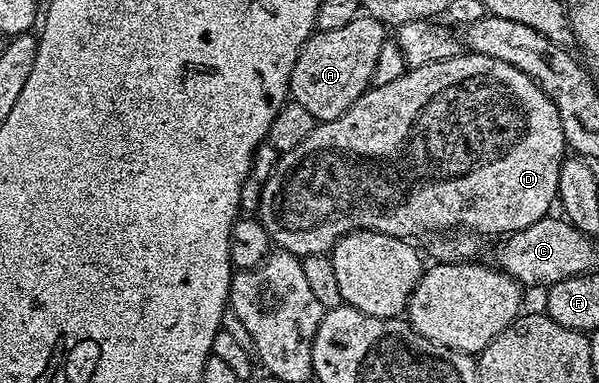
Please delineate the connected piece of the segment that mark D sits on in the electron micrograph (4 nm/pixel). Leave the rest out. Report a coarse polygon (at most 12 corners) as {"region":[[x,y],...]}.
{"region":[[464,51],[280,154],[258,220],[507,235],[553,212],[558,107]]}

